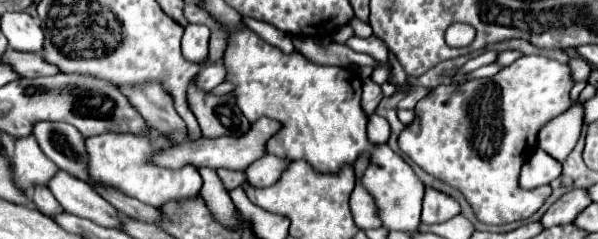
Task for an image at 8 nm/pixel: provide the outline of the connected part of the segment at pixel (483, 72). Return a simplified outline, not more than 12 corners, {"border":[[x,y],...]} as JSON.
{"border":[[497,63],[482,66],[464,76],[468,81],[490,78],[503,67]]}

